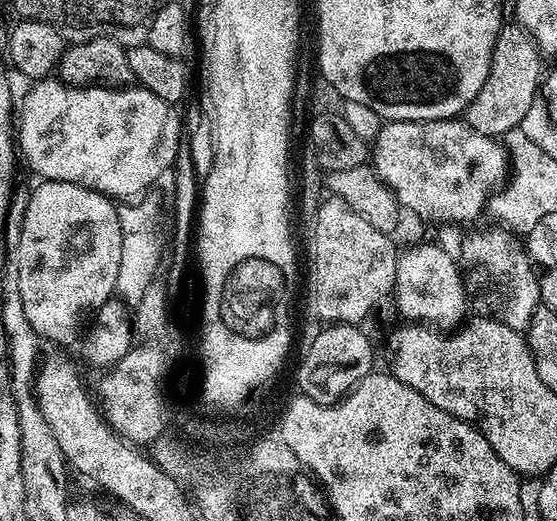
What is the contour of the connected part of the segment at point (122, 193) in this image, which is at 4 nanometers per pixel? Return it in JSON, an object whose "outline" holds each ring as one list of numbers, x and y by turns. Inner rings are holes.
{"outline":[[48,77,38,80,34,84,35,87,23,99,23,112,17,115,17,135,21,140,21,151,27,154,27,163,40,176,43,181,53,183,72,183,73,185,81,185,93,189,97,193,106,195,112,201,124,203,140,203,148,194,147,191,163,174,170,172,175,165,175,159,178,156,178,143,181,134,179,128,179,115,174,106,165,101,161,101,161,97,157,97,157,93,153,93,149,89,132,85,129,87,70,87,68,83,63,82,58,77]]}

